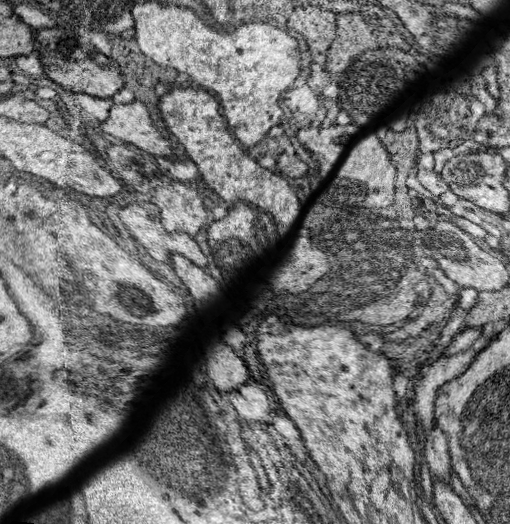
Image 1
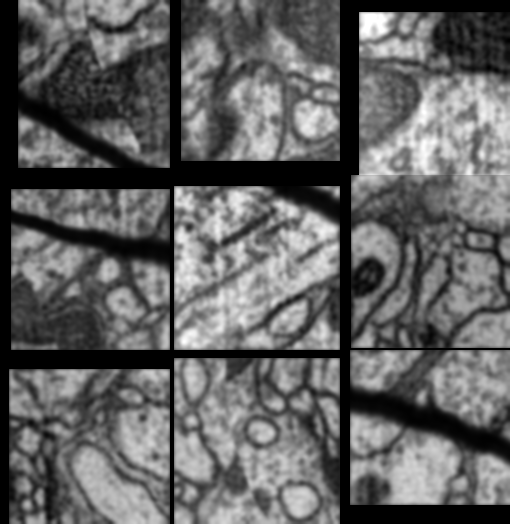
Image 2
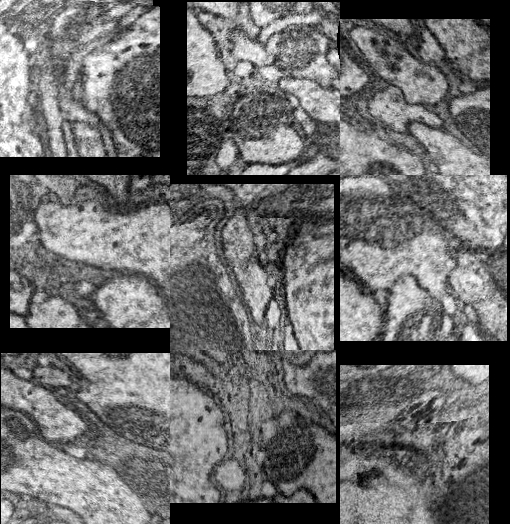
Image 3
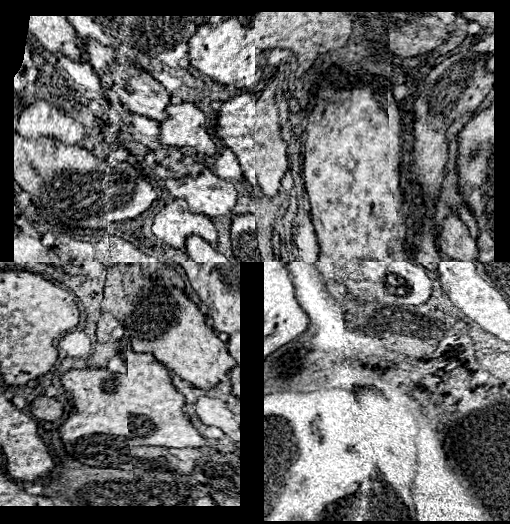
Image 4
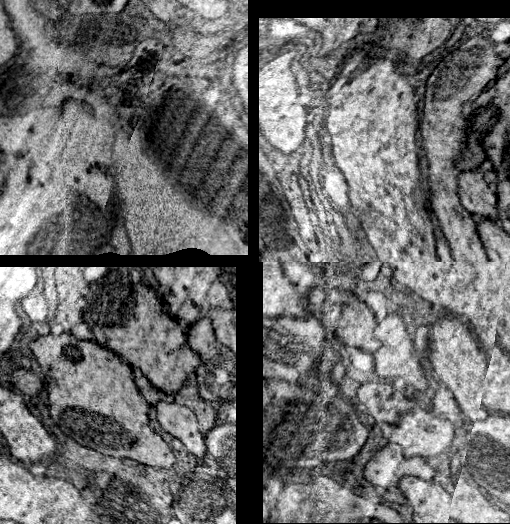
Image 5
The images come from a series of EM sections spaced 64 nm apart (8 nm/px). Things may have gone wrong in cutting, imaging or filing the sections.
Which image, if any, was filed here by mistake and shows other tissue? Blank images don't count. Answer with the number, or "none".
2

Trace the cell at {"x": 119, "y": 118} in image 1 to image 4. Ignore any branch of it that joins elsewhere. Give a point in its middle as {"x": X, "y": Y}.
{"x": 186, "y": 129}

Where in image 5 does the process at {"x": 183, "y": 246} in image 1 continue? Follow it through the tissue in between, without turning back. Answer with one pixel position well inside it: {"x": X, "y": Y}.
{"x": 387, "y": 467}

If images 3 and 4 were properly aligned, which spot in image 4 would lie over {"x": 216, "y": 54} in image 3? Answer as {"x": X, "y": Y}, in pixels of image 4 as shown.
{"x": 182, "y": 415}

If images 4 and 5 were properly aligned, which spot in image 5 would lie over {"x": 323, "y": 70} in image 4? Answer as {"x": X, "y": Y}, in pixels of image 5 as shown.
{"x": 349, "y": 52}

